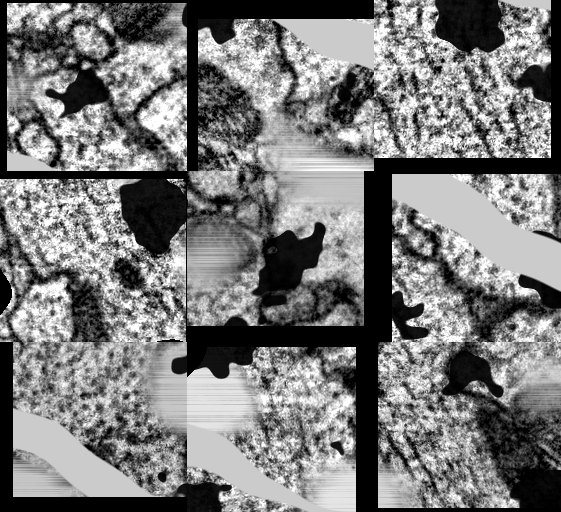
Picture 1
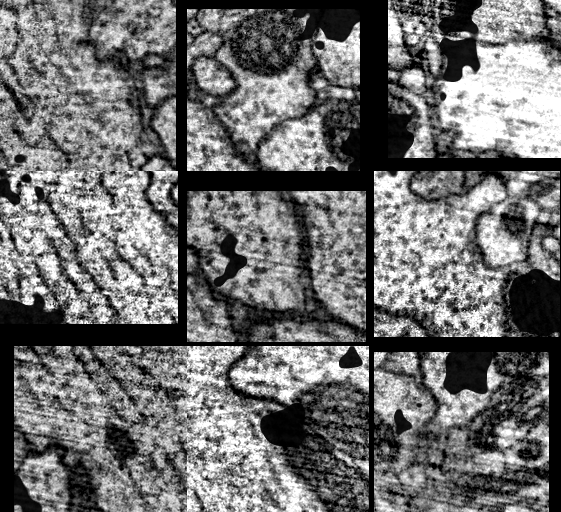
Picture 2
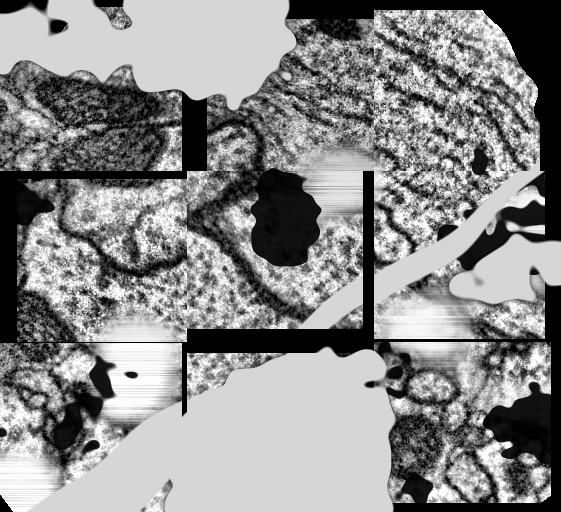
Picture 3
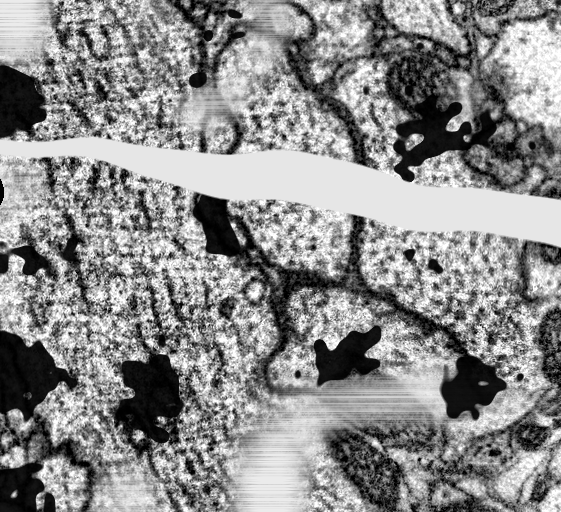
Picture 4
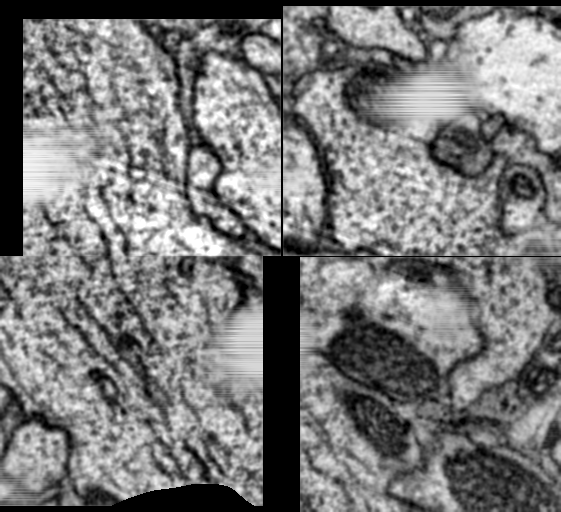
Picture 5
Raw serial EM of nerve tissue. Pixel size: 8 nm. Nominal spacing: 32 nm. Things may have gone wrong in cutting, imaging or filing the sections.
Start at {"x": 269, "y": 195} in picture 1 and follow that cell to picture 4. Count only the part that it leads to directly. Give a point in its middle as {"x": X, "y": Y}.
{"x": 483, "y": 44}

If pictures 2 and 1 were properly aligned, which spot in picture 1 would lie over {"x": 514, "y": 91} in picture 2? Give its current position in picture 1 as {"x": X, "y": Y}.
{"x": 353, "y": 227}

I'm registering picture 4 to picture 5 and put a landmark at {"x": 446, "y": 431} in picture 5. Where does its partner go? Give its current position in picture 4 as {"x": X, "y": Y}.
{"x": 434, "y": 476}

